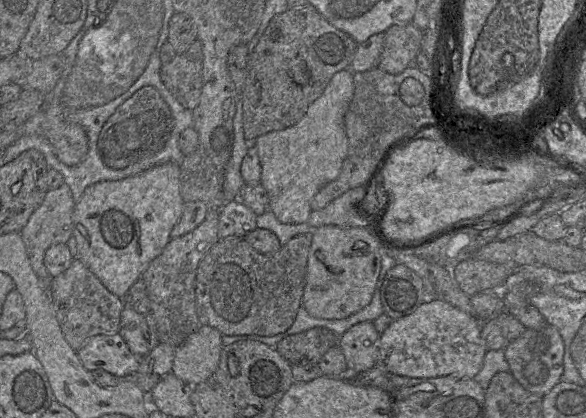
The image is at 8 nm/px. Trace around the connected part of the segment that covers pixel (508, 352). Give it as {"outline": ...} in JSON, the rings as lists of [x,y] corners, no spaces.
{"outline":[[[547,324],[541,329],[526,329],[520,337],[507,342],[504,355],[510,373],[528,392],[544,396],[562,380],[564,342],[559,330],[553,325]]]}

